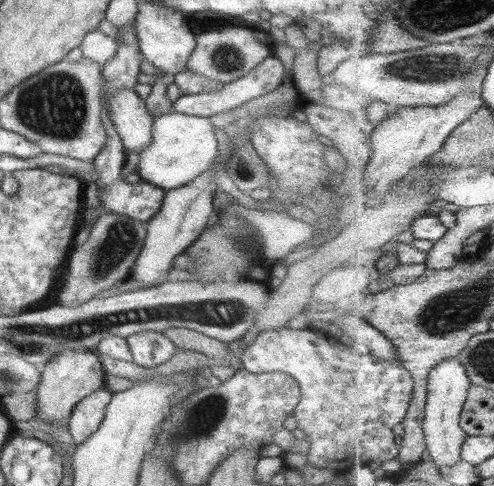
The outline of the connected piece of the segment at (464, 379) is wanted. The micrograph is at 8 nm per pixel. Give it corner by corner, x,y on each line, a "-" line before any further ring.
449,358
428,374
428,403
426,404
426,417
424,429
428,444
428,452
435,464
435,468
440,470
443,467
450,467
462,460
462,448
468,439
468,432
460,425
464,404
469,396
472,380
461,358

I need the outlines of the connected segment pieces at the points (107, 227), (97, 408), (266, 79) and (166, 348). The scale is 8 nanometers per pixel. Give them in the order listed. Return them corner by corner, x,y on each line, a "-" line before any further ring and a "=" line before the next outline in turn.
101,210
97,221
90,228
86,241
80,246
73,245
68,255
67,272
57,292
57,303
66,307
76,307
87,302
94,294
117,286
129,278
130,269
144,245
146,227
147,222
=
103,386
79,400
72,408
67,427
76,444
83,442
97,430
111,397
112,392
=
266,56
255,69
251,69
249,73
237,78
237,80
223,84
219,91
203,92
202,94
189,95
183,94
177,100
173,100
170,104
170,112
179,112
187,115
196,115
203,117
211,117
232,110
250,99
263,96
271,90
275,90
277,86
282,84
283,65
276,56
=
142,330
126,336
131,363
143,368
153,368
165,363
177,352
177,348
162,332

